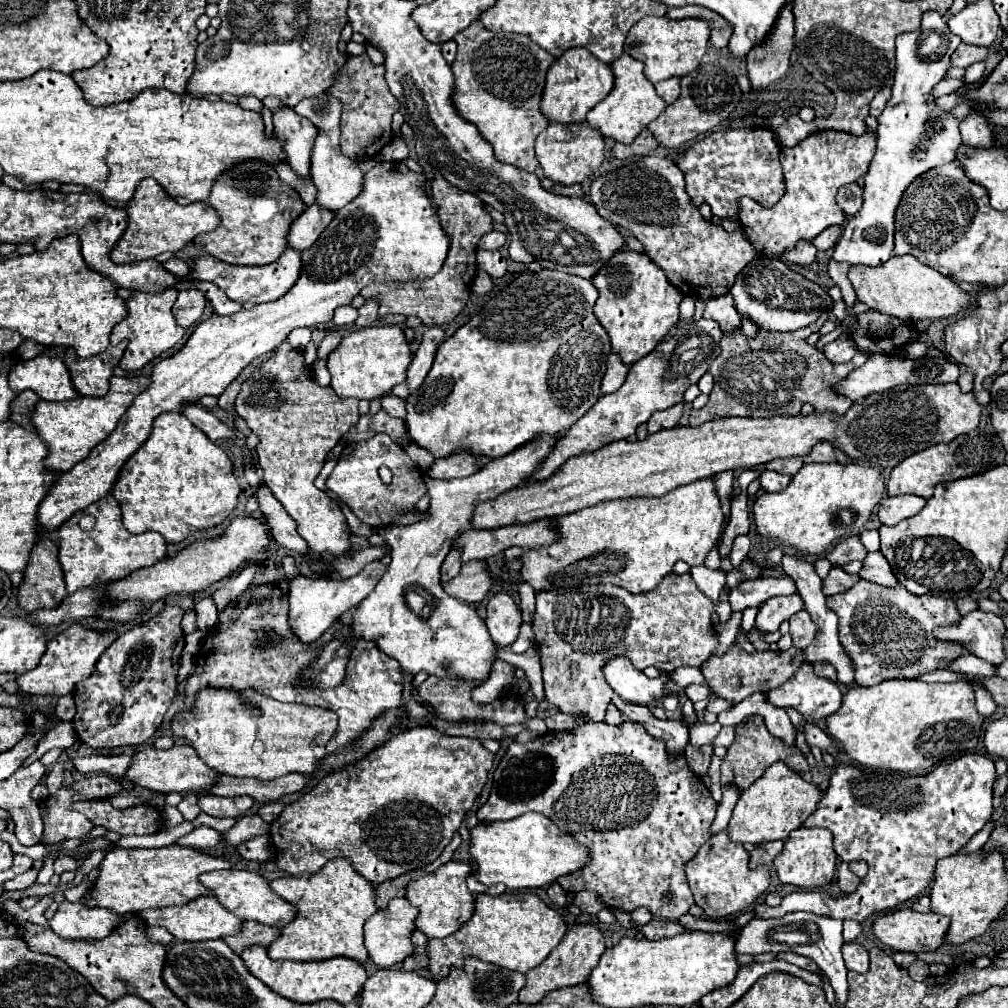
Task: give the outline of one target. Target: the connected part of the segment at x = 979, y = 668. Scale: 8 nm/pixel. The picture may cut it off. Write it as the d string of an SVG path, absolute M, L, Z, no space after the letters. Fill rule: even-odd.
M965 654L963 658L957 658L953 660L947 670L953 670L953 672L963 672L963 674L969 674L969 676L993 676L995 674L995 666L977 658L977 656L971 656L971 654Z

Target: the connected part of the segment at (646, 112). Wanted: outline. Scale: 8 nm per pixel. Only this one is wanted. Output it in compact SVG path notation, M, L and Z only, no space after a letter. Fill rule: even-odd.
M623 54L611 64L611 68L615 74L615 86L603 102L599 102L597 106L589 110L587 122L595 130L599 130L603 136L613 138L615 142L621 142L621 144L631 144L641 134L641 130L645 130L647 124L653 122L667 108L667 104L663 98L655 94L655 88L645 78L643 64L639 60L633 60L627 54Z

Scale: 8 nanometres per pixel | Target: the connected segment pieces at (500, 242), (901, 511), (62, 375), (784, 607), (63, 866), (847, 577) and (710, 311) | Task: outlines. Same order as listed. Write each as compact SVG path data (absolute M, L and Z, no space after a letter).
M489 232L479 240L479 248L481 250L501 250L507 242L507 236L503 232Z
M887 496L881 500L877 516L881 520L881 524L885 526L895 526L905 518L915 516L917 512L921 512L921 508L925 506L925 498L919 496Z
M35 356L31 360L19 360L9 372L9 386L13 392L33 390L43 400L63 402L77 398L71 386L71 376L63 360L51 356Z
M793 594L793 596L777 596L777 598L769 598L767 602L761 604L759 608L759 614L757 614L757 622L755 622L755 628L761 632L761 634L767 634L767 632L775 632L779 630L781 622L791 618L795 612L803 610L803 598L799 594Z
M59 856L55 860L55 874L61 874L65 870L77 870L77 860L71 856Z
M831 568L823 582L823 594L833 596L837 592L843 592L845 588L853 586L857 580L859 580L857 574L845 574L841 568Z
M729 294L719 296L719 298L711 298L703 310L703 318L711 318L711 320L719 322L723 332L731 332L731 328L741 326L741 316L737 314Z

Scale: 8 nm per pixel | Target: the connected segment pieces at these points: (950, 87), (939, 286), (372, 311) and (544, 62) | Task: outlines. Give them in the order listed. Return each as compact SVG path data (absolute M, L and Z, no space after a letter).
M945 78L943 82L939 82L935 86L935 96L945 96L945 94L953 94L953 92L959 92L961 88L965 86L965 80L955 80L955 78Z
M911 254L891 256L883 266L851 266L849 280L855 288L857 300L867 304L871 310L897 316L911 324L923 318L929 318L929 320L951 318L969 310L971 298L955 282L951 282L937 270L923 266Z
M367 300L361 308L359 308L359 318L355 320L357 326L361 328L367 328L367 326L373 326L377 324L377 302L375 300Z
M479 20L459 32L453 40L457 42L457 58L451 64L457 82L453 94L455 108L465 120L479 128L485 140L491 142L499 162L535 172L539 162L533 144L539 132L549 126L539 104L545 88L545 74L555 58L541 50L531 38L485 30Z

